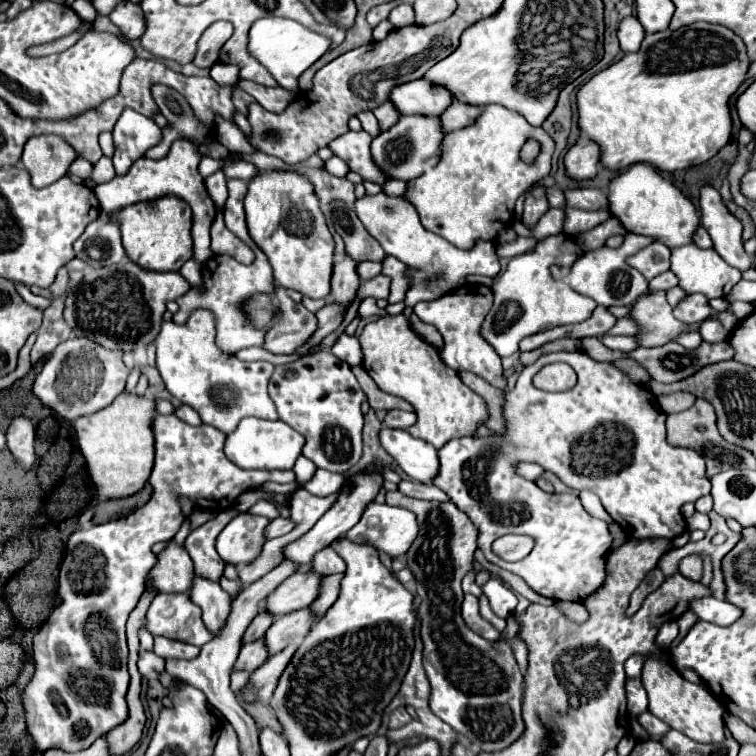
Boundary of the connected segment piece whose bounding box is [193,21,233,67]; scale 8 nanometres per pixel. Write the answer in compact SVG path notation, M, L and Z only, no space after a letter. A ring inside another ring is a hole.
M217 21L211 27L207 27L207 31L201 35L201 39L197 43L197 55L195 55L193 63L197 67L215 65L217 57L219 57L219 49L231 37L231 33L233 33L233 25L225 23L225 21Z

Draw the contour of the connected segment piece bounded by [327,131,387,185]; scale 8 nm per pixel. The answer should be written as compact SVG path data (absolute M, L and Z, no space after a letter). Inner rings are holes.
M347 131L345 135L333 139L327 147L333 151L333 155L341 157L351 171L359 173L363 179L375 181L375 183L385 183L387 177L383 177L383 173L379 173L379 169L375 169L375 163L371 161L371 153L369 153L369 143L371 143L371 135L365 131Z

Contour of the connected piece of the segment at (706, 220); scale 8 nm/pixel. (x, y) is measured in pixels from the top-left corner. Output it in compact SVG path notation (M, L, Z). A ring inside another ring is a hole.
M703 185L701 197L699 197L699 207L701 207L701 225L711 235L713 249L729 265L737 267L739 271L749 269L751 257L743 251L741 223L723 205L721 193L711 185Z

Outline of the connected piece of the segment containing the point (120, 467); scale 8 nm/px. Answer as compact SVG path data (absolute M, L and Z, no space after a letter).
M121 393L115 401L87 417L73 423L77 447L85 459L85 469L91 485L95 485L97 499L123 499L141 491L153 469L153 439L151 417L155 405L151 399L133 393Z

